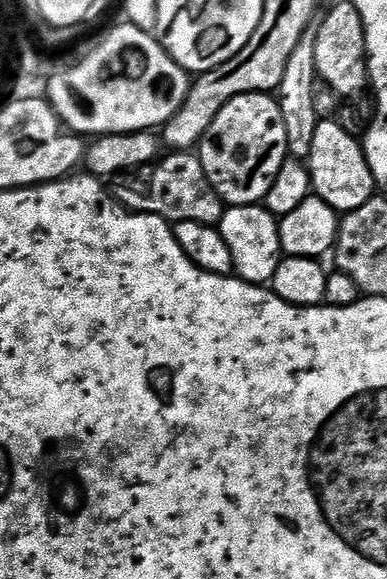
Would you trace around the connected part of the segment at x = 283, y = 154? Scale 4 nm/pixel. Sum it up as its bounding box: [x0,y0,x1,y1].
[199,92,290,208]

